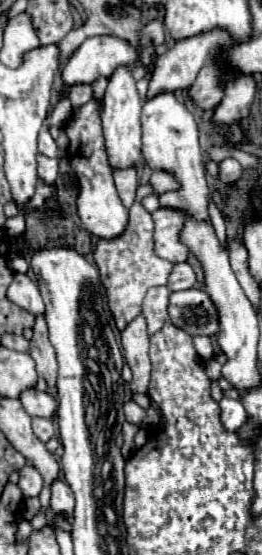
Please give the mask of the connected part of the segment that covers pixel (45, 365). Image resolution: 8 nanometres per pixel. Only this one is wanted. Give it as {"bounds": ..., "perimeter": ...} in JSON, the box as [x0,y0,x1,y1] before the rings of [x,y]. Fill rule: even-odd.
{"bounds":[29,315,57,395],"perimeter":[[[37,315],[35,325],[33,325],[33,339],[31,339],[31,349],[29,355],[37,363],[39,375],[45,377],[49,385],[49,395],[57,395],[55,391],[55,379],[57,379],[57,361],[55,361],[55,349],[51,347],[47,339],[47,323],[43,315]]]}

